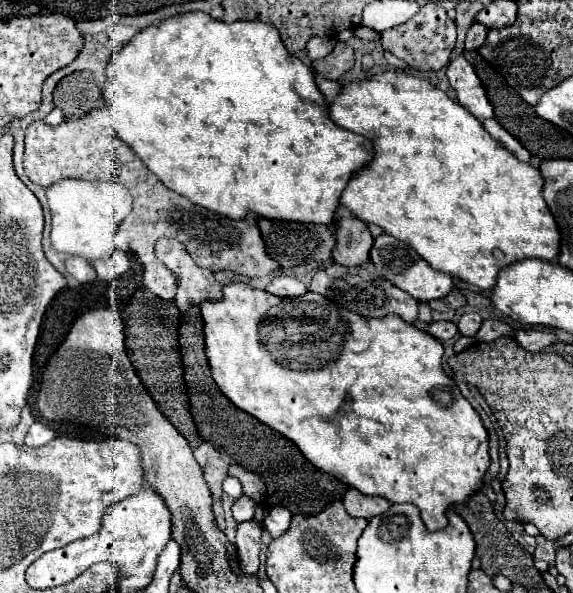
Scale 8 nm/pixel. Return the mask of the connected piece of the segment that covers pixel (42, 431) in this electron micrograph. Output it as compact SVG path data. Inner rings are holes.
M34 422L24 438L24 444L28 446L44 446L48 444L52 438L56 438L56 432L52 428L48 428L46 424L42 422Z

